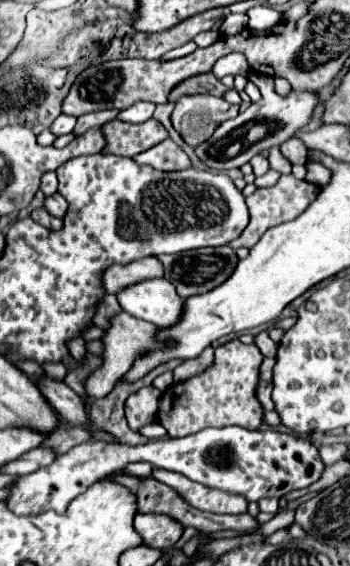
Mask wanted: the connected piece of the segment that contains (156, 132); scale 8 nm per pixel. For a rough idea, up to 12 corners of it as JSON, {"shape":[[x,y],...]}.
{"shape":[[157,119],[103,125],[101,153],[135,157],[169,133]]}

